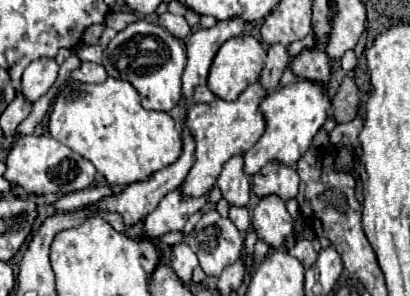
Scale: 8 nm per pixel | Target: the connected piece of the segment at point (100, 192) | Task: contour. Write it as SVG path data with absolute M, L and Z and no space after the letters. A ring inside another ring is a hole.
M89 187L89 189L83 189L83 191L75 191L75 193L69 193L69 195L63 195L59 197L53 207L57 211L73 211L73 209L79 209L79 207L85 207L85 205L91 205L107 195L111 195L113 189L111 187Z

